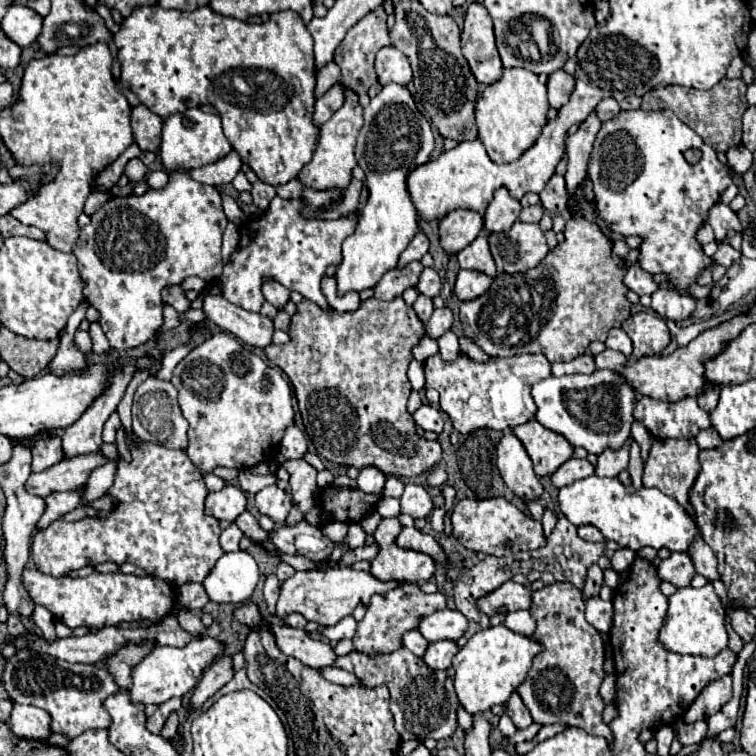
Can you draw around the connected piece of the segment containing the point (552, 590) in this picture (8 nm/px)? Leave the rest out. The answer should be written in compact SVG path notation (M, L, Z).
M552 583L542 587L540 591L532 593L532 607L530 607L532 617L536 619L536 631L532 635L532 639L536 639L538 643L544 645L544 651L540 655L536 655L536 659L532 661L532 669L528 671L524 683L520 683L518 693L524 701L524 705L530 709L534 723L540 725L574 725L584 729L590 735L600 735L608 741L610 749L612 749L612 731L610 725L606 725L602 721L602 711L606 707L606 703L602 701L598 689L602 685L604 679L604 643L600 633L584 619L584 599L582 599L582 591L572 587L572 583Z

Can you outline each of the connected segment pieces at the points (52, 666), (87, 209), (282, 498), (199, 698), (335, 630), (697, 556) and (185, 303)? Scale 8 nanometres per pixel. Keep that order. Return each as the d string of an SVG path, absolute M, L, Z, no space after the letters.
M18 651L4 667L4 687L14 703L26 703L40 707L52 715L52 733L64 733L70 739L86 729L108 729L110 715L104 711L102 701L122 691L112 675L98 665L68 663L52 659L50 655L34 655L32 651Z
M94 191L88 199L86 199L86 205L84 205L84 213L86 215L94 215L112 195L108 191Z
M270 485L270 487L264 487L262 491L256 493L256 507L262 515L270 517L276 525L282 525L284 519L288 517L292 505L290 505L290 499L286 495L286 491L282 491L280 487L276 485Z
M222 655L218 657L202 675L200 683L196 685L194 693L190 695L188 701L188 709L196 711L200 709L222 685L226 685L232 679L234 671L232 671L232 657L230 655Z
M352 615L344 617L340 623L334 627L318 627L318 633L324 635L330 641L340 641L340 639L352 639L356 633L356 621Z
M696 539L696 543L692 543L692 551L688 551L688 555L692 557L694 565L696 565L696 573L706 577L708 581L716 581L720 579L720 573L718 573L718 561L712 553L712 549L704 543L704 539Z
M169 285L162 290L161 296L165 304L172 305L174 308L190 308L191 302L184 293L179 285Z

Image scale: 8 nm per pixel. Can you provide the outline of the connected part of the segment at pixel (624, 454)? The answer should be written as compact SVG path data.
M626 441L618 451L606 449L598 457L594 473L598 477L618 477L618 473L628 467L628 453L630 453L630 441Z

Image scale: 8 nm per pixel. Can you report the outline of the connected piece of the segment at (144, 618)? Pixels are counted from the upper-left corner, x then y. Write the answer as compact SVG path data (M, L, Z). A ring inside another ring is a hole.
M24 569L22 583L36 605L44 605L60 623L74 627L88 627L98 631L118 623L156 623L176 603L174 589L158 577L136 577L124 573L90 573L88 577L52 577L38 569Z

